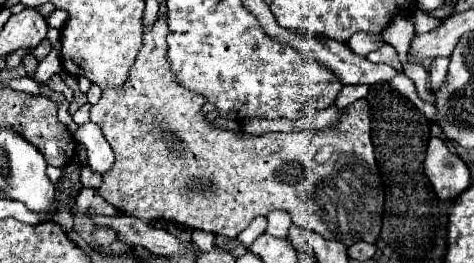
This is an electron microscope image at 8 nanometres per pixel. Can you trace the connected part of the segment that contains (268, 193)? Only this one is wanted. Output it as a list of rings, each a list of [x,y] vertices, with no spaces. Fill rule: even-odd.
[[[158,19],[152,27],[148,27],[144,31],[144,45],[142,45],[142,49],[140,49],[140,53],[134,61],[134,67],[132,67],[126,83],[122,87],[104,89],[102,99],[96,105],[92,105],[90,119],[92,119],[92,123],[100,125],[106,141],[110,143],[112,151],[116,153],[116,163],[114,163],[112,171],[108,171],[102,177],[102,185],[98,187],[98,193],[106,199],[106,203],[110,203],[114,209],[124,211],[128,215],[134,215],[138,219],[176,221],[176,223],[182,223],[190,229],[202,229],[202,231],[210,231],[214,235],[226,235],[226,237],[236,237],[258,215],[266,215],[274,209],[284,209],[292,217],[294,225],[310,229],[314,233],[320,233],[322,237],[332,239],[332,241],[338,239],[346,247],[354,245],[356,241],[376,243],[376,239],[380,235],[380,229],[382,229],[384,185],[382,185],[380,171],[378,171],[376,157],[374,157],[374,145],[372,145],[372,137],[370,137],[370,109],[368,109],[366,99],[358,99],[352,105],[348,105],[346,113],[336,123],[328,125],[326,129],[310,129],[310,131],[300,131],[300,133],[266,133],[266,135],[260,135],[260,137],[248,135],[248,133],[232,133],[232,131],[226,131],[226,129],[218,129],[202,113],[202,105],[205,104],[206,99],[200,97],[200,93],[190,93],[190,89],[182,89],[182,85],[178,85],[174,81],[174,73],[172,73],[170,63],[166,59],[166,35],[168,35],[168,25],[162,19]]]

